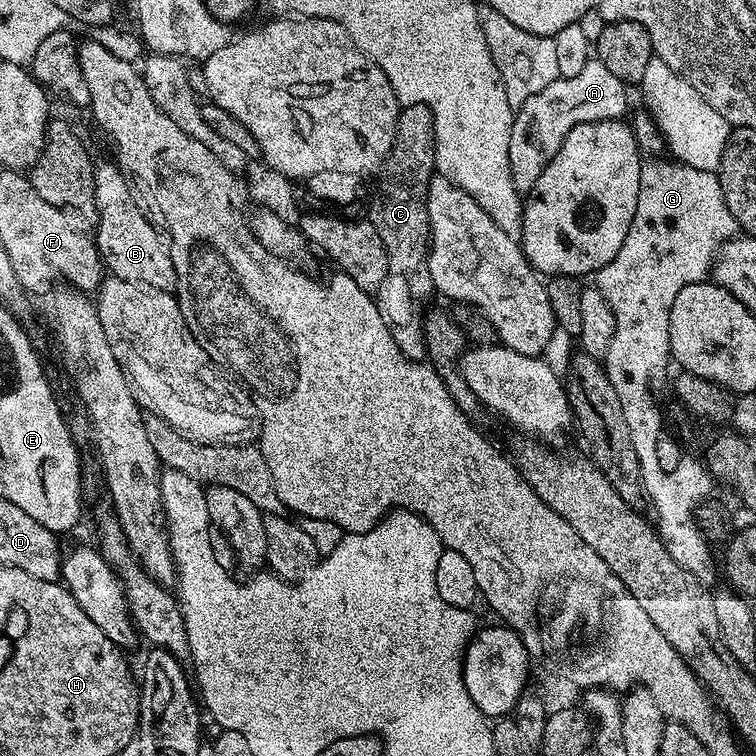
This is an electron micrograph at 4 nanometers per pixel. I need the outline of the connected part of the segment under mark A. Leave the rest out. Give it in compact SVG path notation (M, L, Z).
M590 58L575 78L561 76L550 82L546 90L538 90L534 98L526 98L526 102L515 109L510 130L510 178L517 192L531 192L534 182L538 182L542 170L546 170L550 158L558 154L566 134L570 134L574 126L627 117L628 92L629 85L616 78L601 60Z

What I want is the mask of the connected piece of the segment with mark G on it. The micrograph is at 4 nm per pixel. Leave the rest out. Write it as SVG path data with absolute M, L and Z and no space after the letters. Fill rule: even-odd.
M648 158L640 165L640 189L638 190L638 210L634 210L634 222L630 222L630 234L622 242L622 247L606 266L595 273L594 284L602 290L606 302L610 302L610 310L614 310L616 329L614 338L608 347L608 353L602 358L606 374L610 378L610 386L614 386L618 394L618 402L622 402L622 414L626 414L626 430L630 430L630 442L634 446L634 454L638 456L638 466L642 470L642 482L647 503L652 504L651 515L660 541L670 550L670 558L698 578L706 586L712 586L716 576L718 580L718 560L712 557L713 545L698 530L696 525L696 508L709 499L707 471L664 472L658 466L658 438L662 435L660 428L660 408L656 405L656 387L667 381L668 364L670 365L670 306L674 306L674 298L680 291L691 284L701 283L711 273L718 253L729 240L737 235L736 219L730 214L730 206L726 206L726 198L722 194L720 178L716 172L694 170L694 166L681 164L675 158Z

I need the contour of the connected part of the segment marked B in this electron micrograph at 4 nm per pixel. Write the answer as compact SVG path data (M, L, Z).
M112 162L97 163L92 177L96 199L95 220L97 219L94 243L100 249L100 258L107 271L123 280L142 284L145 288L175 289L176 271L165 241L157 225L150 223L142 214L142 210L138 210L120 169Z

